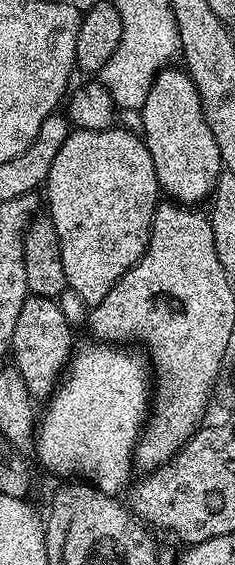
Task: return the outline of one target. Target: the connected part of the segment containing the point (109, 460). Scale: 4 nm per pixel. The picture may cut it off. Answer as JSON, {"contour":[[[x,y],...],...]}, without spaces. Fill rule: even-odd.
{"contour":[[[90,343],[74,350],[71,354],[71,360],[58,382],[57,388],[52,392],[49,400],[46,402],[47,410],[42,410],[41,416],[37,421],[37,432],[35,435],[35,444],[33,453],[39,456],[39,461],[51,473],[63,477],[59,479],[78,479],[80,482],[96,485],[102,493],[112,495],[118,494],[119,488],[123,484],[126,486],[132,480],[133,458],[135,456],[135,445],[139,441],[139,434],[143,432],[144,424],[149,416],[149,406],[153,400],[153,377],[149,370],[149,361],[142,352],[134,353],[134,348],[120,347],[115,343]]]}

